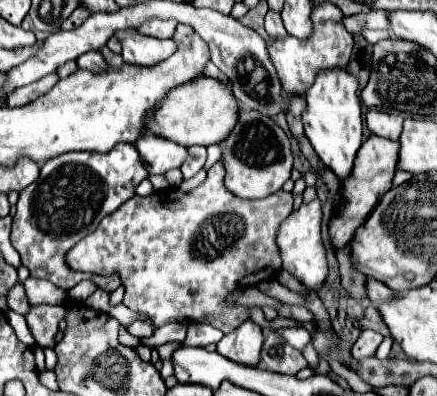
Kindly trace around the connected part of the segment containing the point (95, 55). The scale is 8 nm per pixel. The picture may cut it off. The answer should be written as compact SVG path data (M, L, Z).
M88 52L88 54L82 54L80 58L76 58L76 64L80 68L88 68L88 70L102 70L104 68L104 58L100 56L100 52Z

